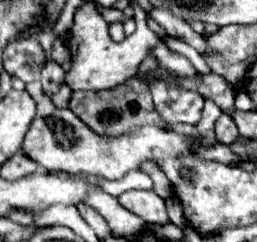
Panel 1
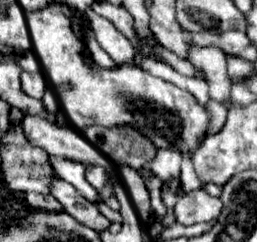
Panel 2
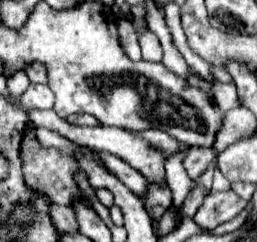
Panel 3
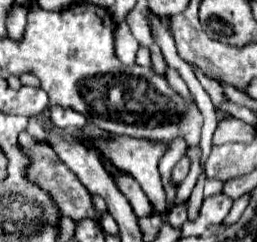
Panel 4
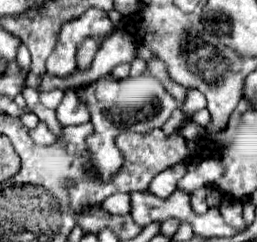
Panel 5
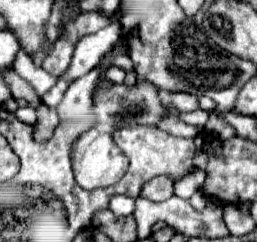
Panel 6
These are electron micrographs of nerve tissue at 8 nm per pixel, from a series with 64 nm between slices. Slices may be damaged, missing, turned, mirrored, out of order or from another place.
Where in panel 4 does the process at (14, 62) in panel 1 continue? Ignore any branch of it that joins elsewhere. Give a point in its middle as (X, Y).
(214, 210)

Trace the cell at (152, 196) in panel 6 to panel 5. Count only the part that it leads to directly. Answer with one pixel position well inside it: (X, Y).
(164, 184)

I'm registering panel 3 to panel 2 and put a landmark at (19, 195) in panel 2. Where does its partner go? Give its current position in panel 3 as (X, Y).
(29, 200)

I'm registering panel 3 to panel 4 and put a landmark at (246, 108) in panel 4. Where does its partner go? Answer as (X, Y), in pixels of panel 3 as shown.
(254, 107)

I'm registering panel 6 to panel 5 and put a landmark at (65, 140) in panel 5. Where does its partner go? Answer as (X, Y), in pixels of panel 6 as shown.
(62, 140)

